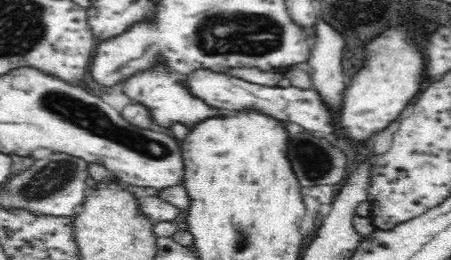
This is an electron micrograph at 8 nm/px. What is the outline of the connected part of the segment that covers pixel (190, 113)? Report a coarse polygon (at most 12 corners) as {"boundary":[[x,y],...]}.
{"boundary":[[169,66],[117,84],[162,127],[187,129],[229,111],[195,97]]}

